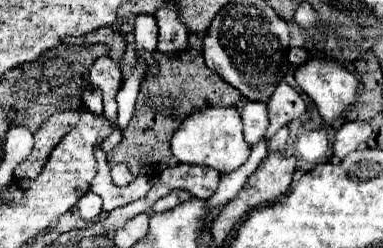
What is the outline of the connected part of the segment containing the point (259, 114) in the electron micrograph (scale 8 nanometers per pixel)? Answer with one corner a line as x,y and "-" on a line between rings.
249,101
243,111
243,135
245,135
245,143
253,149
257,141
261,141
265,137
265,129
267,129
267,109
265,103
253,103

